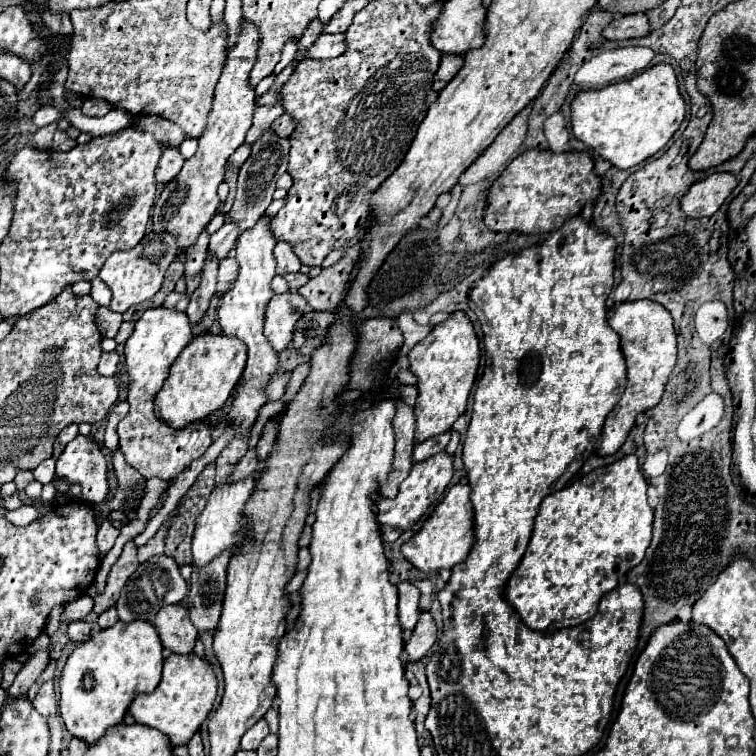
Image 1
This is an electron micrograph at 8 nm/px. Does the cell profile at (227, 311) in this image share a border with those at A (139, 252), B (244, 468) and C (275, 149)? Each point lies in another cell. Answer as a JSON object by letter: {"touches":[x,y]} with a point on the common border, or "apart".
{"A":"apart","B":{"touches":[233,466]},"C":{"touches":[253,225]}}

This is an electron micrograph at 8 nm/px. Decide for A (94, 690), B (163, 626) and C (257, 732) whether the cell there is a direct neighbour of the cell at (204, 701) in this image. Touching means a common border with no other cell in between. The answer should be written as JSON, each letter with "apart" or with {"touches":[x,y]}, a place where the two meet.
{"A":{"touches":[153,689]},"B":{"touches":[180,653]},"C":"apart"}

